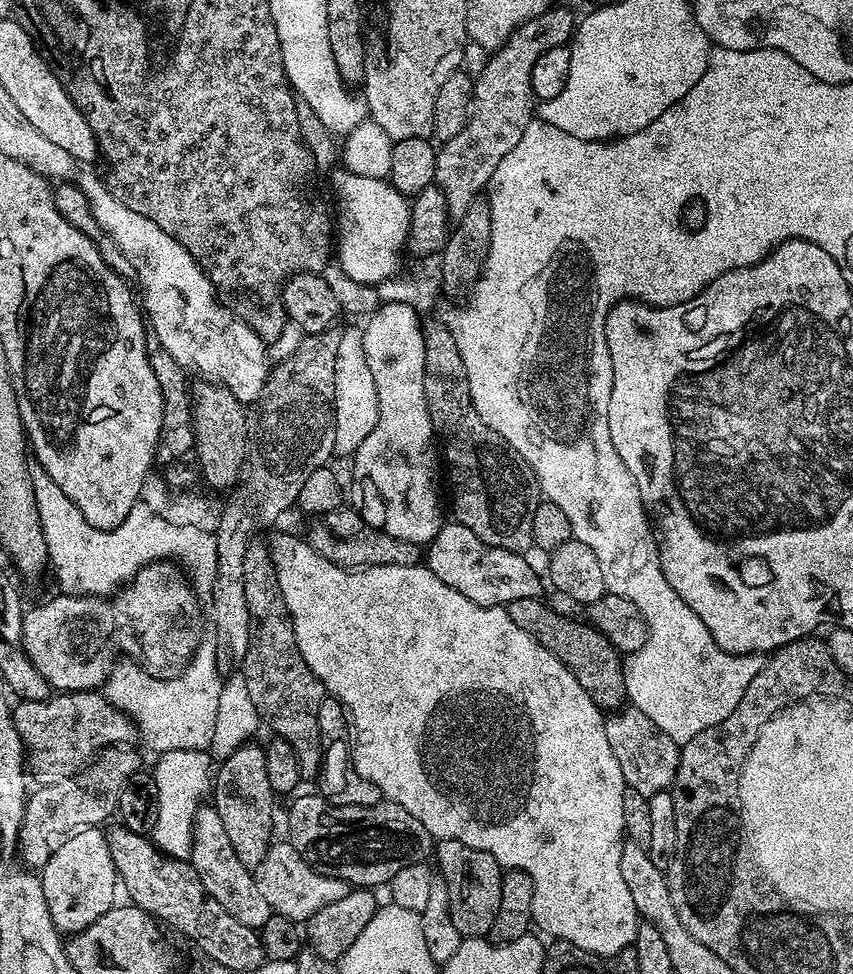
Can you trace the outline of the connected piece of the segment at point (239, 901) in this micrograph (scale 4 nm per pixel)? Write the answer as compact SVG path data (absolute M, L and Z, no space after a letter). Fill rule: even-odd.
M202 806L196 811L196 825L192 827L192 868L202 878L202 886L206 886L208 895L218 898L226 910L242 926L250 926L259 930L274 915L272 907L262 898L262 890L258 890L256 877L242 862L238 862L238 854L234 854L234 846L230 846L230 838L226 835L226 826L222 826L222 818L218 818L215 806Z

